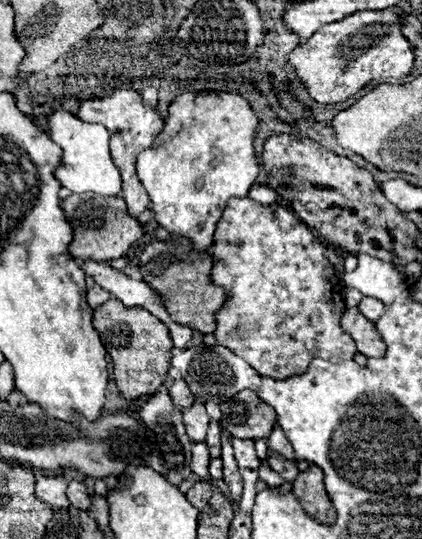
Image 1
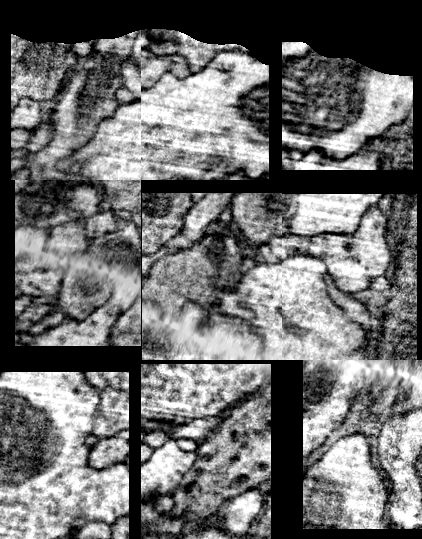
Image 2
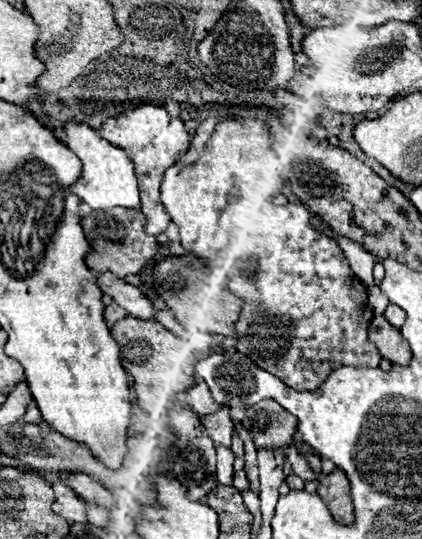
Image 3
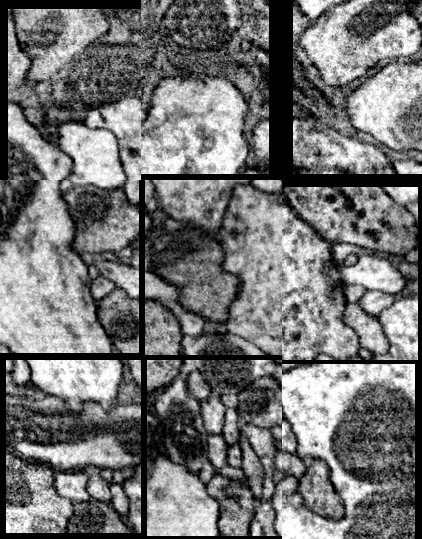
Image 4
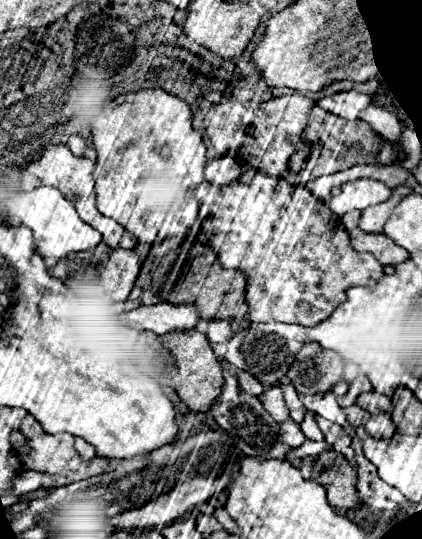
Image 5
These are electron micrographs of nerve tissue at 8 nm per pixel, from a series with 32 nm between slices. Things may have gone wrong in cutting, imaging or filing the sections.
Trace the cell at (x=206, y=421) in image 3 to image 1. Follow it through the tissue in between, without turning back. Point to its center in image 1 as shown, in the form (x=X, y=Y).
(x=196, y=420)

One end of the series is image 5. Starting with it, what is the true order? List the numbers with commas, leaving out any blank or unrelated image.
5, 4, 1, 2, 3

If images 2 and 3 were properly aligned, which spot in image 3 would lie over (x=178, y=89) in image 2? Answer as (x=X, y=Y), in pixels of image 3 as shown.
(x=18, y=337)

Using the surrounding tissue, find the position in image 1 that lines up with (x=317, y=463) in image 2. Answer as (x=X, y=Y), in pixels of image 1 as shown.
(x=364, y=159)

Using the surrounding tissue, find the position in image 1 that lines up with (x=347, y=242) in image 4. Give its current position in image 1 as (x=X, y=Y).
(x=348, y=248)

